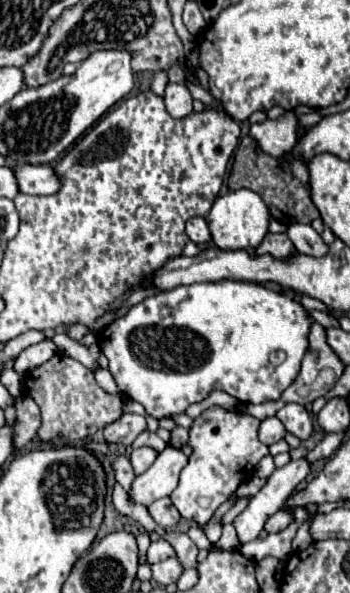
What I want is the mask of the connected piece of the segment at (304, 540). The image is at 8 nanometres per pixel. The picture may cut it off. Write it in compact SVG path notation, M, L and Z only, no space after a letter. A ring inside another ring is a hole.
M313 516L299 528L299 532L297 532L297 536L295 536L295 540L293 540L293 550L297 552L297 550L305 550L305 546L309 546L311 544L311 536L309 536L309 522L313 520Z

